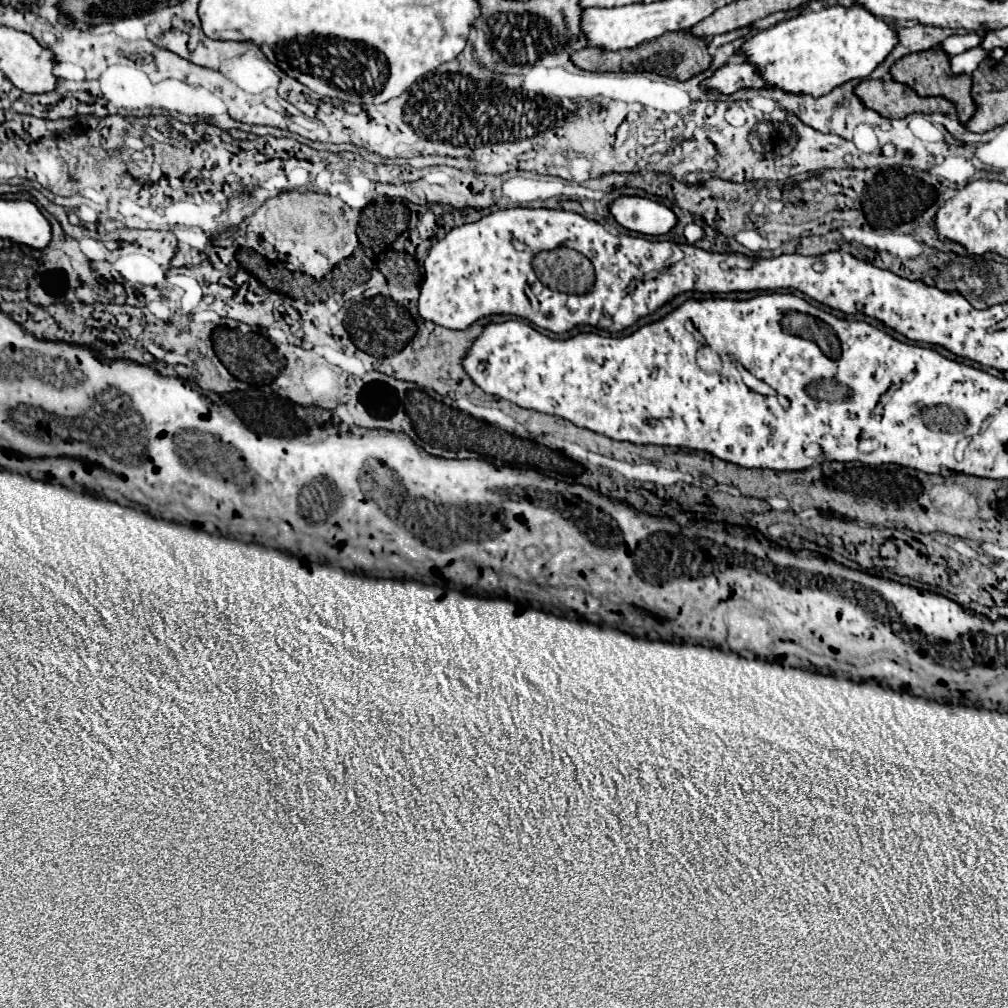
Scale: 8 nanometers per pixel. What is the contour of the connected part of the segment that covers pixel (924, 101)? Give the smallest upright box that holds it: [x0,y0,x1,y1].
[855,80,955,118]

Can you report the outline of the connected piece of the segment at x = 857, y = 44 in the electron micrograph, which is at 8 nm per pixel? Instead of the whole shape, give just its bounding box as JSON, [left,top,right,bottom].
[741,6,899,96]

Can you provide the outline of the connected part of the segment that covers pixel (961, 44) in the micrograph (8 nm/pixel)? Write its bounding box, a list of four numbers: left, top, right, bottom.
[941,34,983,56]

